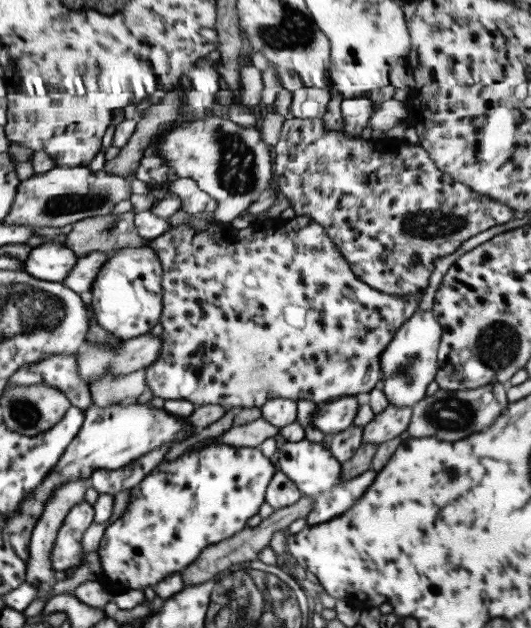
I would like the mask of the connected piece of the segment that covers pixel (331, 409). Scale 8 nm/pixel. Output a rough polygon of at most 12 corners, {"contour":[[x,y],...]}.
{"contour":[[354,396],[316,405],[310,423],[323,434],[353,425]]}

